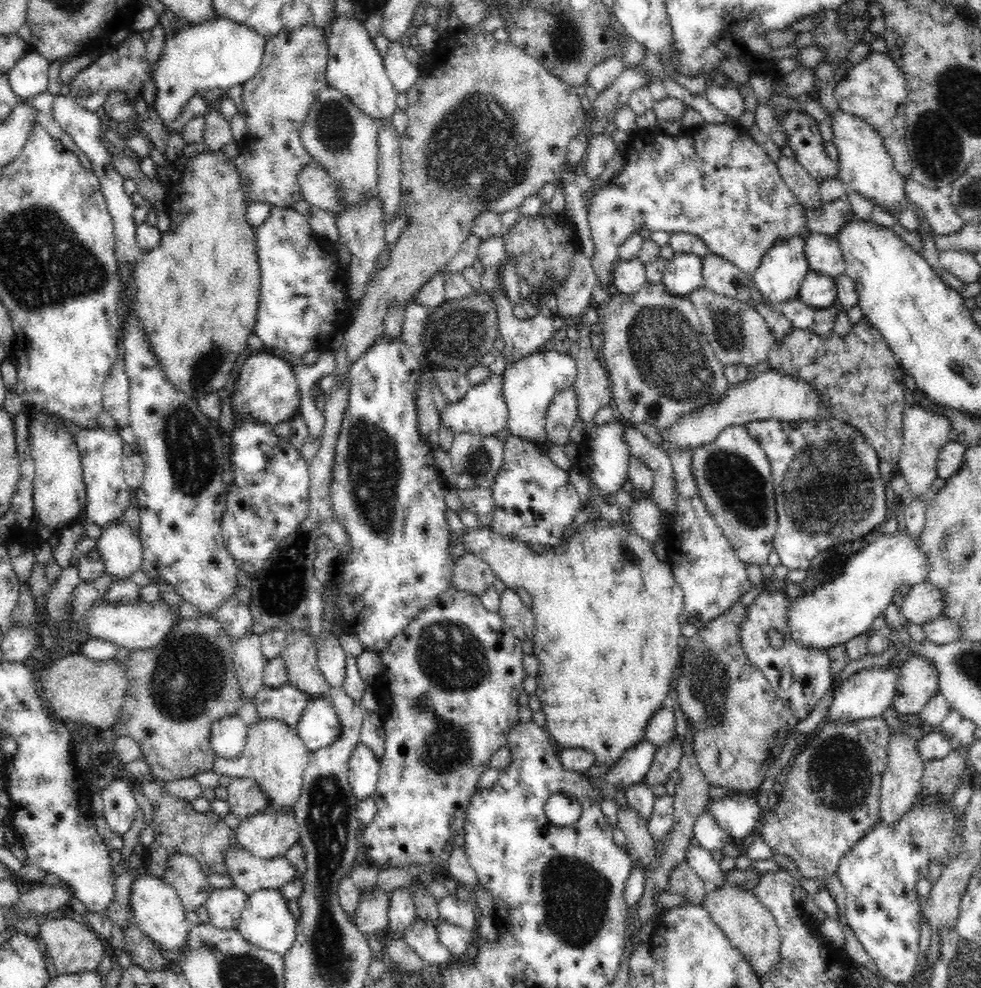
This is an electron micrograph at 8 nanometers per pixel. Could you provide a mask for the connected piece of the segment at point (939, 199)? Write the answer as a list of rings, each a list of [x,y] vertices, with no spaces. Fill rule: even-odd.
[[[909,175],[905,178],[905,194],[910,203],[925,212],[926,222],[936,235],[952,234],[964,226],[964,219],[952,205],[947,190],[924,186]]]

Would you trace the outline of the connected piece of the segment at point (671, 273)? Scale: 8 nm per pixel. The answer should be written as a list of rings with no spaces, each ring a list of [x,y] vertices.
[[[692,253],[675,254],[669,260],[666,259],[662,282],[666,285],[666,290],[672,295],[689,296],[689,294],[703,286],[703,260]]]

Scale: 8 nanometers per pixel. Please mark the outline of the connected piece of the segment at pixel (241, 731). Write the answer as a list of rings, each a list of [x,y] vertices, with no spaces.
[[[238,715],[214,722],[210,730],[210,748],[215,758],[236,758],[245,747],[247,726]]]

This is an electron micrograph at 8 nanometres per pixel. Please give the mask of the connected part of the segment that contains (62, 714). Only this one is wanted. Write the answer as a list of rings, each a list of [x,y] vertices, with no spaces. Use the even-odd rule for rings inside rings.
[[[76,653],[59,657],[42,668],[38,685],[41,699],[45,700],[45,705],[54,718],[65,724],[87,722],[92,724],[94,731],[114,726],[123,705],[128,681],[122,662],[114,659],[100,662],[86,658],[83,653]]]

